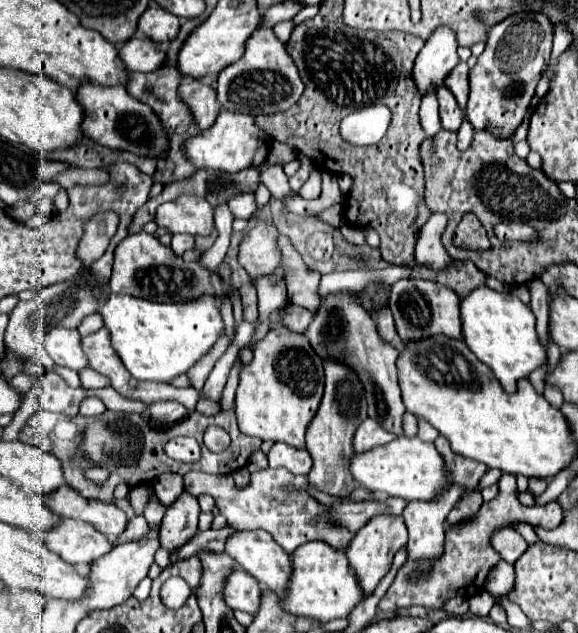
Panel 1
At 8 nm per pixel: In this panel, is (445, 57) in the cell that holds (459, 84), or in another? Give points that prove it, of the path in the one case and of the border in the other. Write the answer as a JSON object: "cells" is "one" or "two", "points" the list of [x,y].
{"cells":"two","points":[[444,86],[444,80],[448,78],[448,76],[453,72],[453,69],[455,69],[455,67],[460,62]]}

